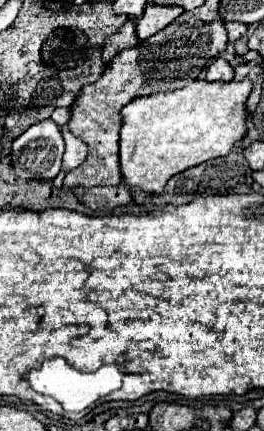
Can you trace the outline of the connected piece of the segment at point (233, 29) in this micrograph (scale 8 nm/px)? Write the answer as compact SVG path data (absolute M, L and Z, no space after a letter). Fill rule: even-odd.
M228 23L226 25L226 29L228 29L228 39L230 39L230 43L234 43L236 39L240 39L240 37L244 37L246 35L246 31L248 31L248 25L244 25L244 23Z

